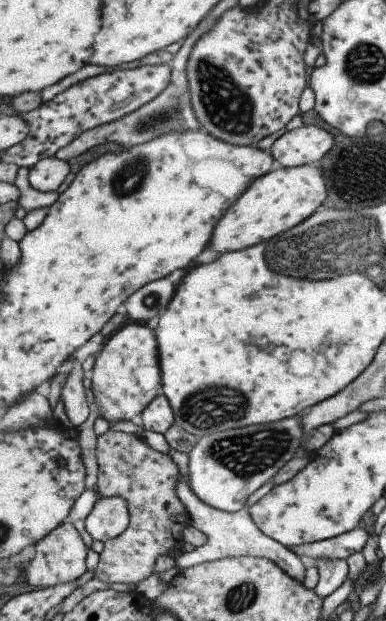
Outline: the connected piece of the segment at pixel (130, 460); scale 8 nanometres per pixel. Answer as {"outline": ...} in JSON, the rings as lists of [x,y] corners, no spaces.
{"outline":[[[111,429],[96,436],[94,455],[98,464],[97,497],[123,498],[128,508],[128,523],[121,534],[101,542],[97,566],[88,576],[101,582],[135,585],[151,574],[159,555],[171,554],[182,543],[182,530],[190,524],[183,503],[174,494],[179,478],[177,467],[171,457],[151,450],[137,434]]]}

